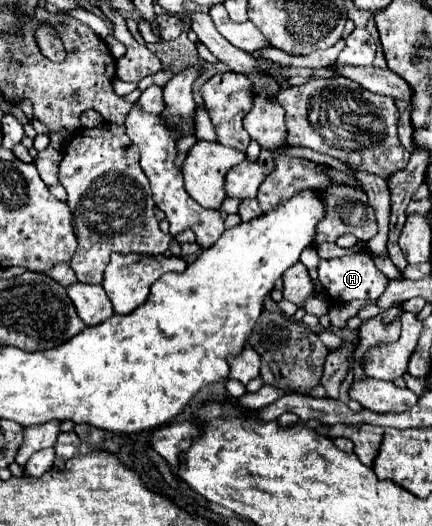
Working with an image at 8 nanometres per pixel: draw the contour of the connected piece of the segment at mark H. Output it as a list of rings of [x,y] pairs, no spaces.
[[[347,254],[319,262],[319,282],[337,302],[375,302],[385,286],[385,274],[375,266],[371,254]]]

